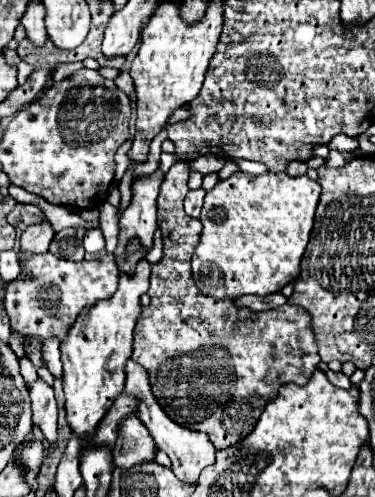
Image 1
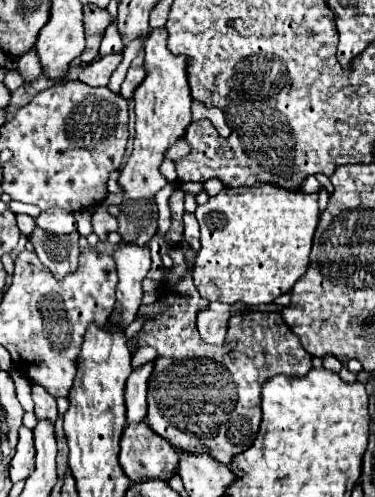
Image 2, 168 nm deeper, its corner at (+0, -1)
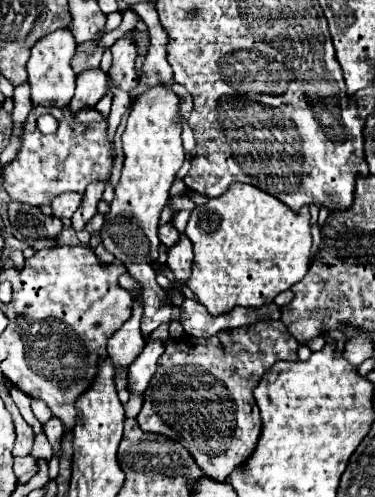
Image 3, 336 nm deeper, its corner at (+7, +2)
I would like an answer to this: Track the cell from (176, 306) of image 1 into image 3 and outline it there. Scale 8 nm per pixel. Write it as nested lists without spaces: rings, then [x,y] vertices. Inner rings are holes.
[[[262,319],[252,327],[234,329],[232,333],[222,331],[210,339],[190,339],[190,345],[166,341],[166,351],[164,357],[160,357],[158,371],[144,391],[144,405],[136,417],[138,425],[148,433],[160,433],[180,441],[212,481],[228,481],[230,473],[250,459],[260,439],[262,421],[252,395],[254,387],[276,361],[298,359],[296,351],[298,341],[288,333],[286,325],[270,319]]]

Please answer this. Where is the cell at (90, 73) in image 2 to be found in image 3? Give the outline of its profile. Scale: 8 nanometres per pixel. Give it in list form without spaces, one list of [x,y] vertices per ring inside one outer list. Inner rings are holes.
[[[92,69],[92,71],[84,71],[76,77],[76,95],[70,101],[70,111],[76,115],[80,109],[86,107],[94,107],[108,89],[108,75],[102,73],[100,69]]]

